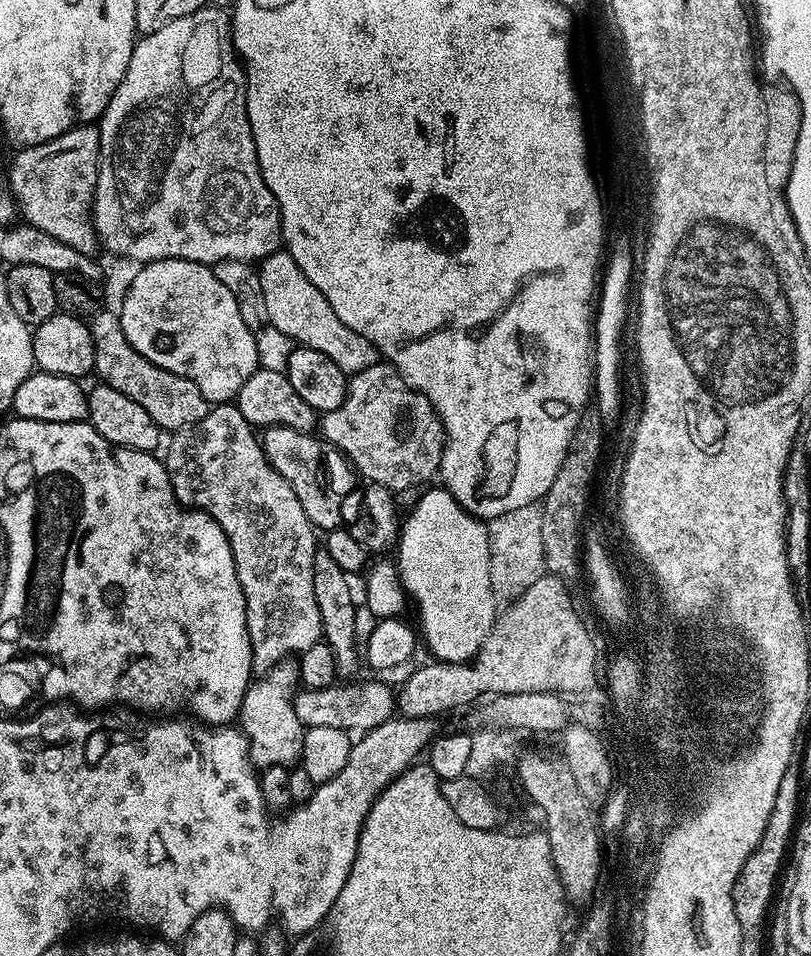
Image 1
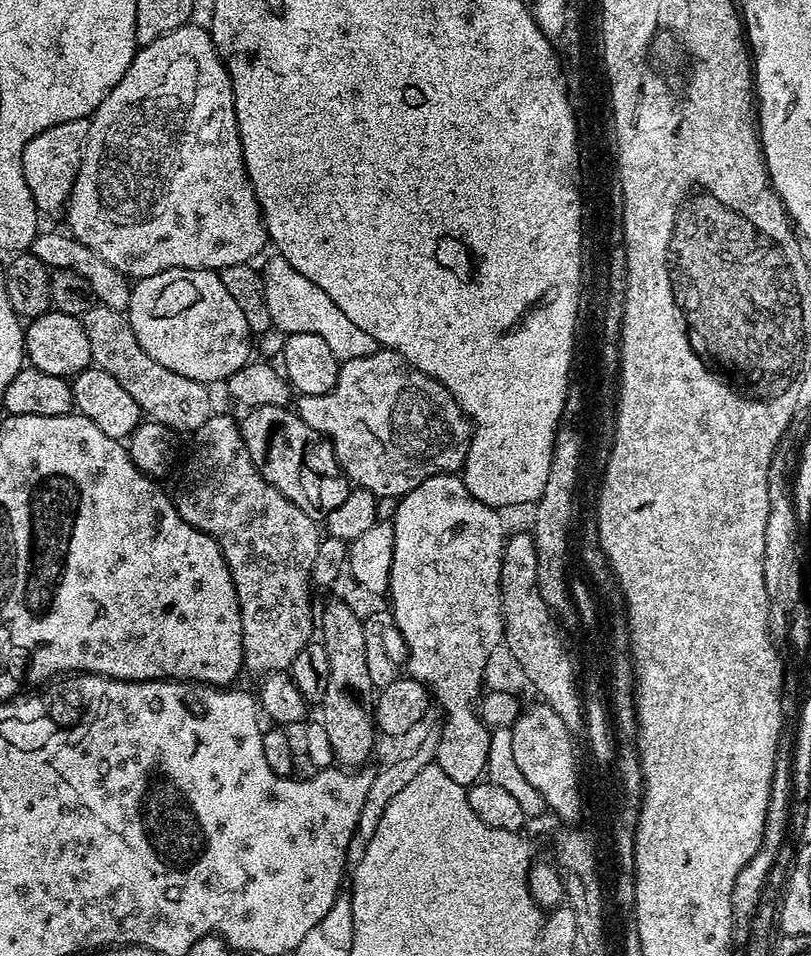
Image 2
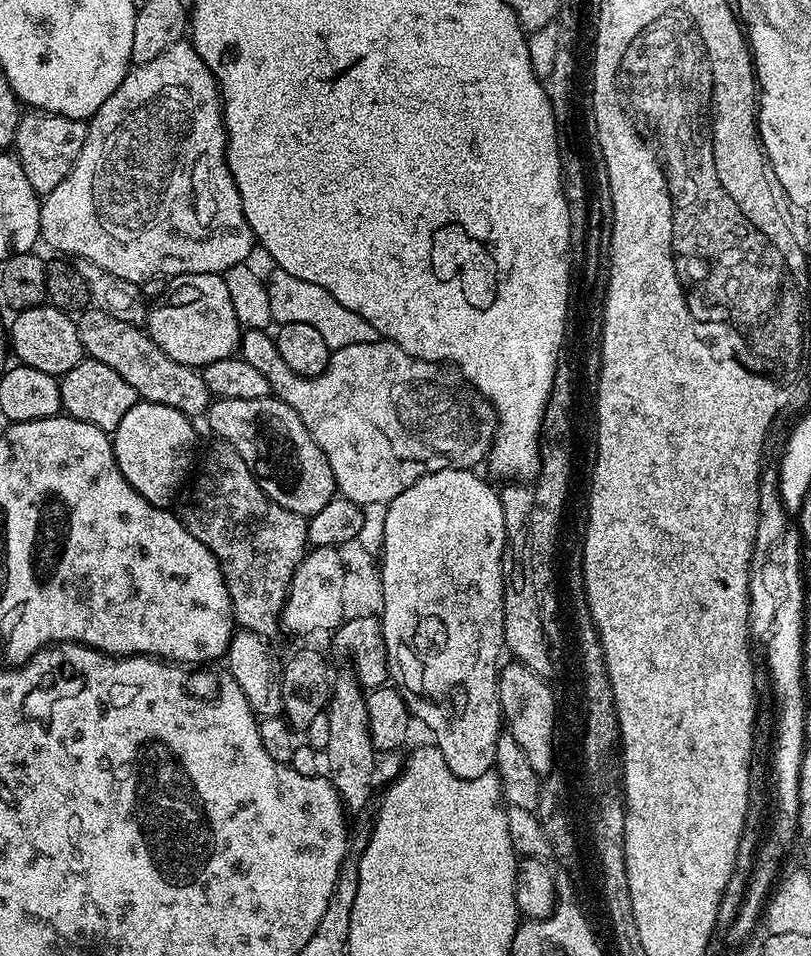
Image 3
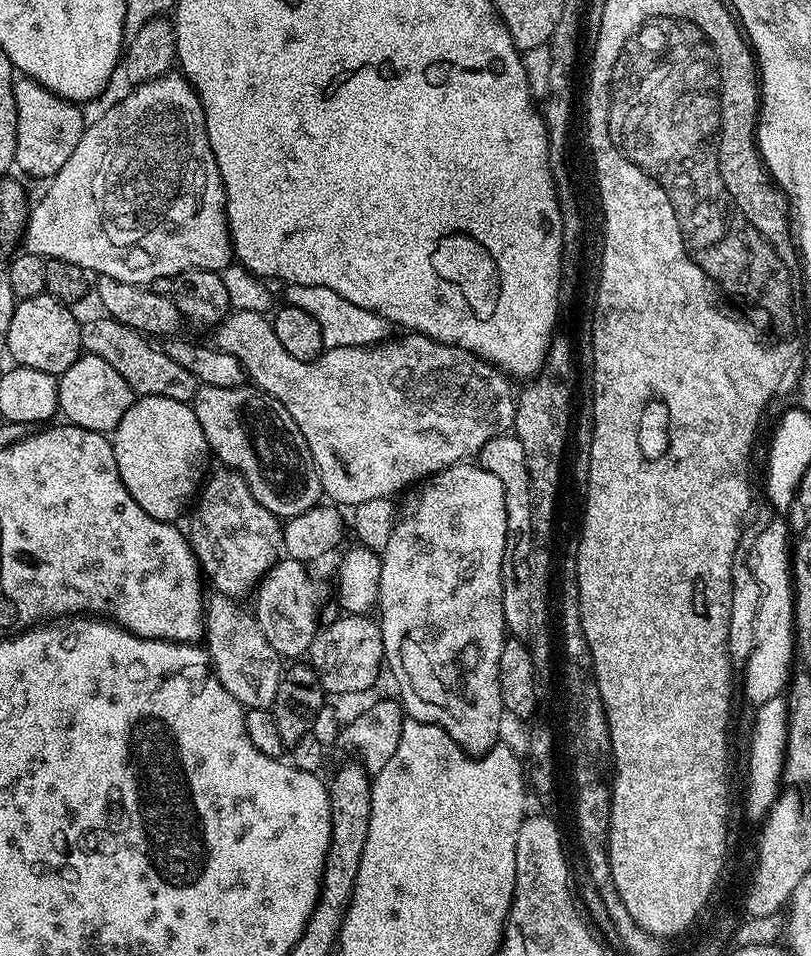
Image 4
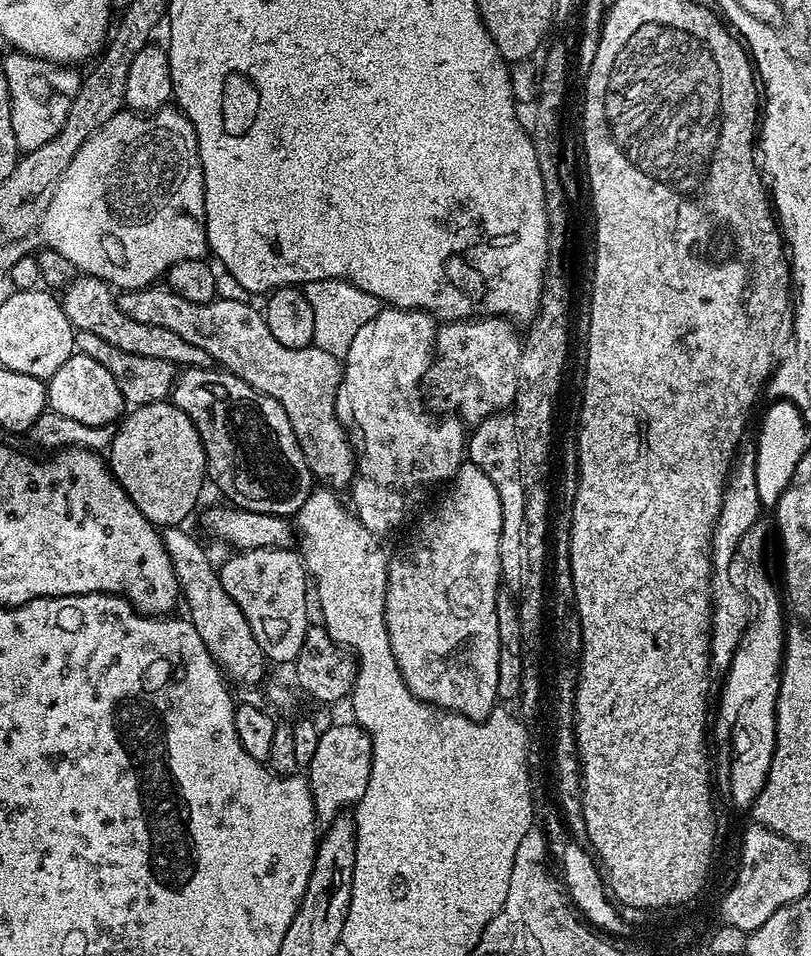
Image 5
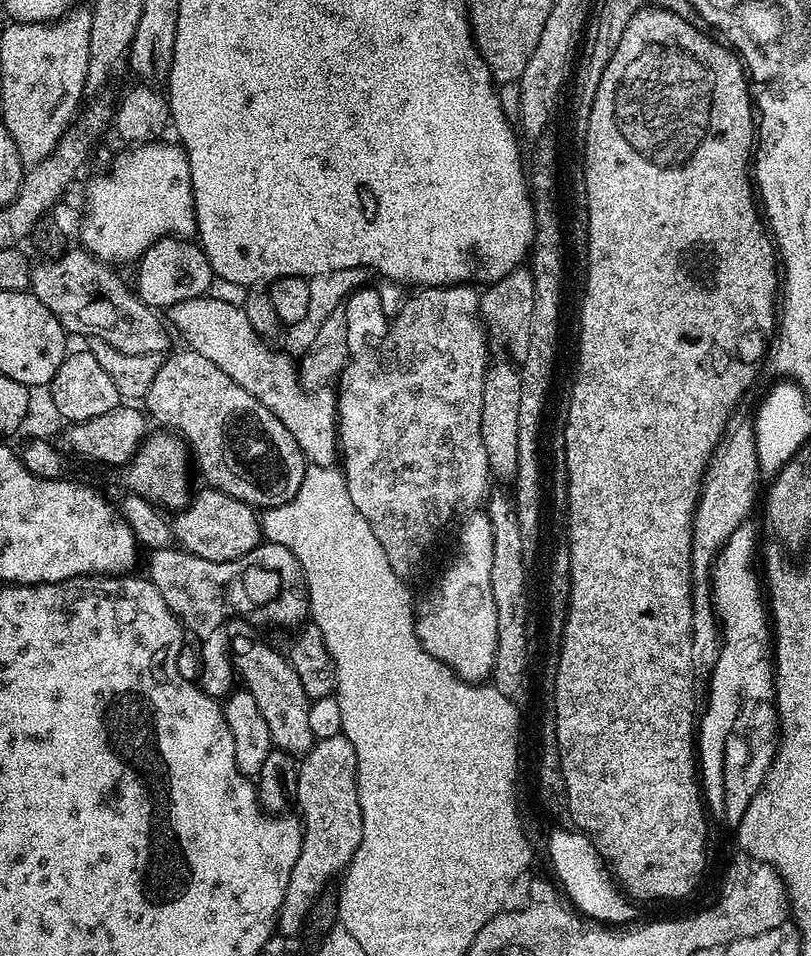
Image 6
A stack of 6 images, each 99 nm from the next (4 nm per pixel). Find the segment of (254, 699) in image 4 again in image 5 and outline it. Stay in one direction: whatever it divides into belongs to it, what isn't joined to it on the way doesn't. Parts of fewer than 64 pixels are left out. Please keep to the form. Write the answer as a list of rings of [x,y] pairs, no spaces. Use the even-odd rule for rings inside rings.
[[[165,527],[162,535],[166,554],[170,554],[170,562],[180,583],[183,603],[188,603],[187,619],[191,620],[194,630],[198,630],[202,642],[206,642],[206,650],[220,667],[221,673],[233,685],[256,684],[264,676],[266,657],[262,646],[258,646],[258,638],[254,638],[254,630],[250,630],[250,622],[246,622],[246,614],[238,610],[234,598],[226,594],[220,585],[220,573],[217,565],[212,565],[208,552],[191,536],[187,527]]]

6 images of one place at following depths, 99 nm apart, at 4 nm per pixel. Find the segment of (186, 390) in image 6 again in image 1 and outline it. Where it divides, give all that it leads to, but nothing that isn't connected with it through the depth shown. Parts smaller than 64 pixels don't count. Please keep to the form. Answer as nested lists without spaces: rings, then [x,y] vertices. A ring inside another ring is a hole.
[[[266,428],[262,432],[264,453],[274,470],[290,482],[302,510],[306,510],[309,525],[317,524],[323,530],[341,527],[344,499],[352,492],[354,469],[340,449],[312,432],[289,428]]]

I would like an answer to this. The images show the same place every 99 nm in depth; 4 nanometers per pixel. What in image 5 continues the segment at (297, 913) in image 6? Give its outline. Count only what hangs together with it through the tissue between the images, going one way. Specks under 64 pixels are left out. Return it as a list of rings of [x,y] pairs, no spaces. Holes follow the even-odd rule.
[[[333,723],[331,728],[321,732],[314,758],[306,766],[308,788],[316,807],[316,819],[327,826],[345,810],[359,804],[366,794],[372,769],[372,738],[359,724]]]

